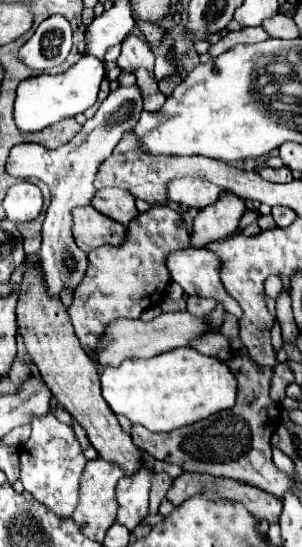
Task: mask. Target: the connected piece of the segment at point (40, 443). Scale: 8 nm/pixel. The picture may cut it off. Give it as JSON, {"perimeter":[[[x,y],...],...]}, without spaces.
{"perimeter":[[[52,413],[32,421],[30,439],[18,449],[20,453],[20,481],[36,501],[44,503],[58,517],[70,517],[78,505],[78,481],[86,459],[72,427],[60,423]]]}

